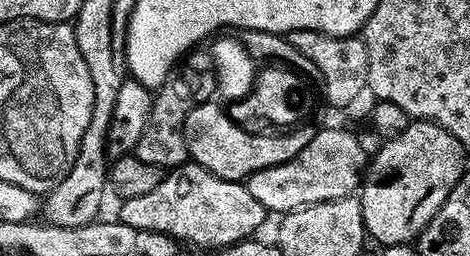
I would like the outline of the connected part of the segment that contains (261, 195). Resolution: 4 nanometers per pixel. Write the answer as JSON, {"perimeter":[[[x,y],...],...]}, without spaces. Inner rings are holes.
{"perimeter":[[[327,127],[324,131],[316,130],[309,145],[289,161],[276,167],[261,169],[245,180],[249,193],[267,212],[286,213],[305,207],[308,203],[333,201],[346,195],[355,195],[361,183],[361,176],[369,162],[368,152],[363,152],[359,139],[342,131],[339,127]]]}

